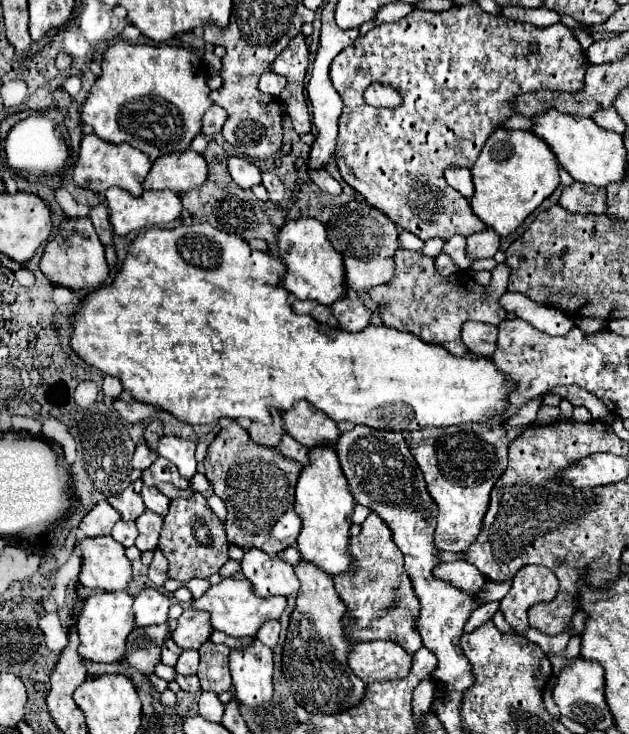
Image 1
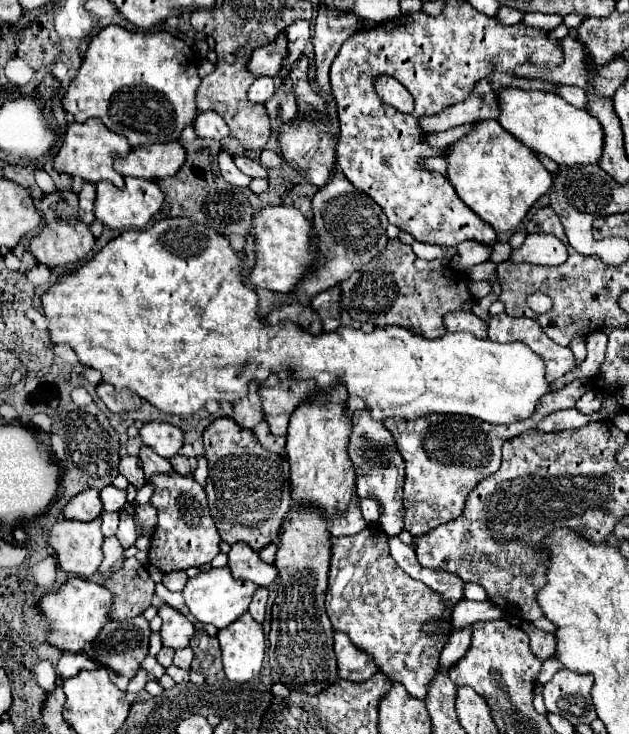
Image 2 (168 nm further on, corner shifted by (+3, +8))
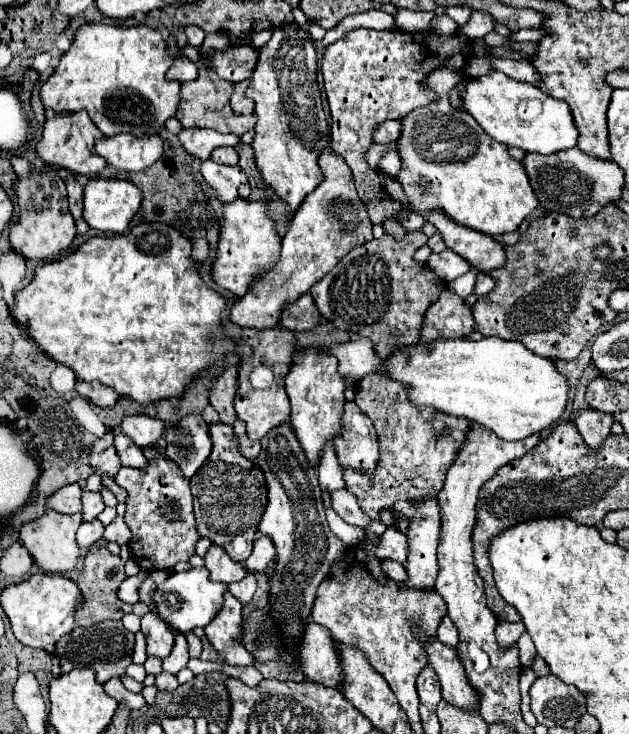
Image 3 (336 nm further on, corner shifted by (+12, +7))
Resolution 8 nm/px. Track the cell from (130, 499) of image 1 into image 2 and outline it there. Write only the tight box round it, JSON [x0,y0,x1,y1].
[99,485,127,511]

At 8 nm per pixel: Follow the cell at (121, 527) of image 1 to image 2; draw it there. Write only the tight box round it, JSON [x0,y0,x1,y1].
[101,513,119,537]

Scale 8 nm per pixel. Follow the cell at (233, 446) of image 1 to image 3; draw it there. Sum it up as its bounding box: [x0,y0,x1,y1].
[190,422,268,562]

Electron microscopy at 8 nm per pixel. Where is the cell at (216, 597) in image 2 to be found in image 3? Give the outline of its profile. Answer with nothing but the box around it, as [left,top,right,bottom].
[154,568,228,632]

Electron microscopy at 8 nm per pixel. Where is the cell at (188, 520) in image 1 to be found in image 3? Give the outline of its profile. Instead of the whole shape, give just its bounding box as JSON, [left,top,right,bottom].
[116,460,202,570]

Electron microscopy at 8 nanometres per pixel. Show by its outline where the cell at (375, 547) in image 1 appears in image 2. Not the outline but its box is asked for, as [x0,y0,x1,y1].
[325,527,451,699]

